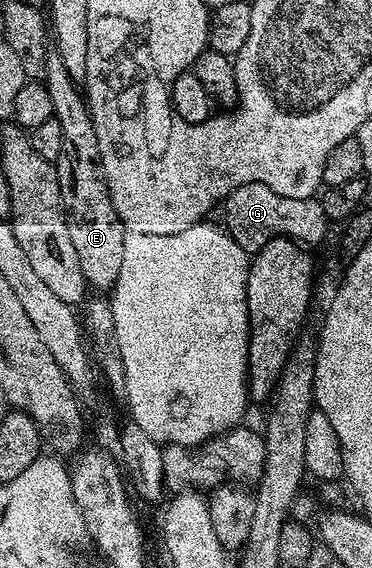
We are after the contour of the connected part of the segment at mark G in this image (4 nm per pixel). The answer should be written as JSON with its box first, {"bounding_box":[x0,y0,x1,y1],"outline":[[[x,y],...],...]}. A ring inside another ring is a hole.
{"bounding_box":[222,183,330,255],"outline":[[[246,183],[238,187],[222,202],[224,221],[228,233],[249,255],[255,255],[275,237],[286,237],[304,247],[313,247],[328,233],[330,222],[316,197],[286,199],[262,183]]]}

